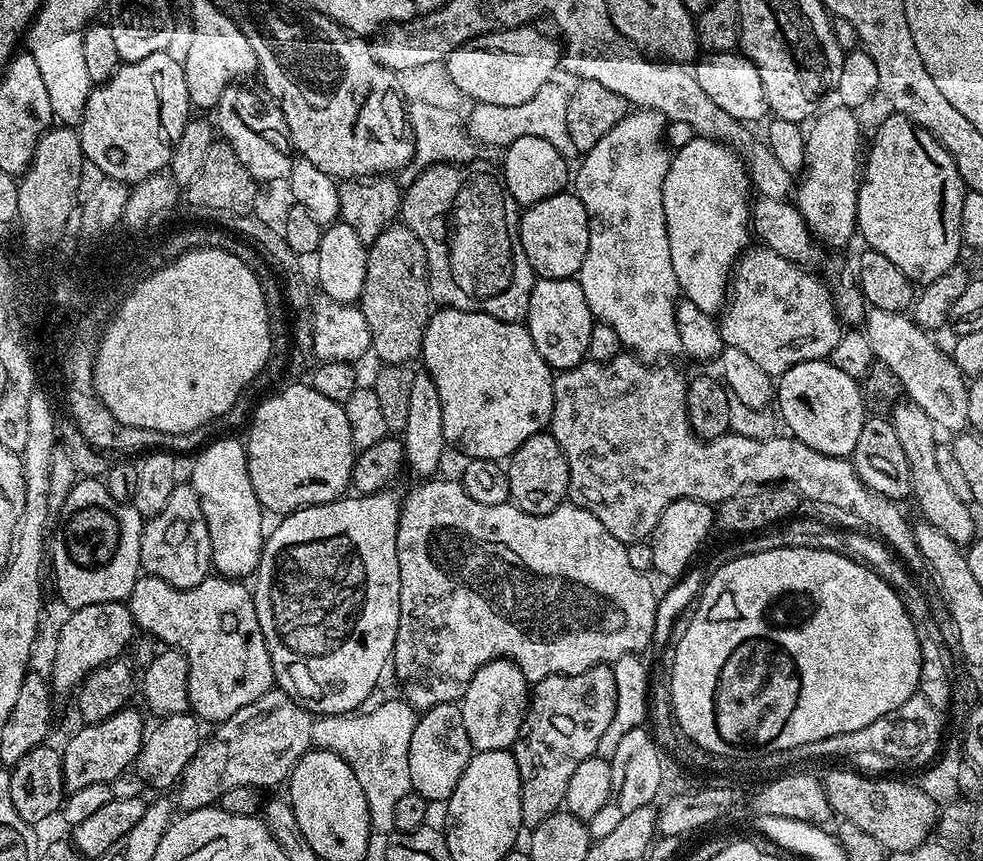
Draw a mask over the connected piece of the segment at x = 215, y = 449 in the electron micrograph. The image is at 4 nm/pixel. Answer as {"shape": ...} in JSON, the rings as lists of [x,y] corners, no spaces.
{"shape":[[[216,440],[205,443],[194,459],[190,483],[202,506],[206,530],[210,530],[212,568],[229,578],[251,577],[264,549],[266,513],[258,502],[258,494],[254,494],[254,486],[250,486],[247,447],[241,441]]]}

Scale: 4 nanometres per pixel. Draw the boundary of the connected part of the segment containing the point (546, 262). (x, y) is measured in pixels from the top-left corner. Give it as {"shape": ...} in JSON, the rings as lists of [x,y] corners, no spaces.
{"shape":[[[565,190],[546,198],[537,204],[529,204],[523,209],[520,217],[520,241],[522,250],[526,250],[526,258],[537,277],[549,280],[562,278],[567,280],[575,277],[580,271],[588,249],[588,215],[586,206],[571,191]]]}

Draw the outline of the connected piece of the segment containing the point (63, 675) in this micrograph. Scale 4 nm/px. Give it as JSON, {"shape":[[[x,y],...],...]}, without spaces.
{"shape":[[[115,600],[94,606],[82,606],[71,613],[72,616],[60,628],[56,636],[56,649],[52,652],[53,689],[68,692],[79,689],[80,684],[95,668],[117,659],[120,651],[132,640],[134,625],[127,603]]]}

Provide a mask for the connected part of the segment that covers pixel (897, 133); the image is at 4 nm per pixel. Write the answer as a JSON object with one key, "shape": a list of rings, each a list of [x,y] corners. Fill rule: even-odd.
{"shape":[[[899,114],[888,117],[876,128],[872,149],[867,149],[862,179],[856,193],[856,227],[871,251],[886,254],[902,274],[926,285],[957,267],[962,236],[959,231],[962,198],[966,185],[961,180],[950,154],[930,133]]]}

